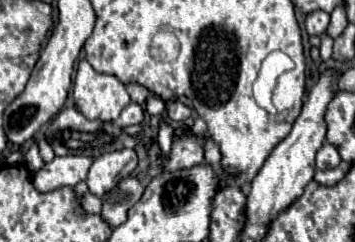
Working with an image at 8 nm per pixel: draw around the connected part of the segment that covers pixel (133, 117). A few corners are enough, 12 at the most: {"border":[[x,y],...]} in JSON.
{"border":[[137,103],[121,111],[115,125],[139,125],[143,109]]}

